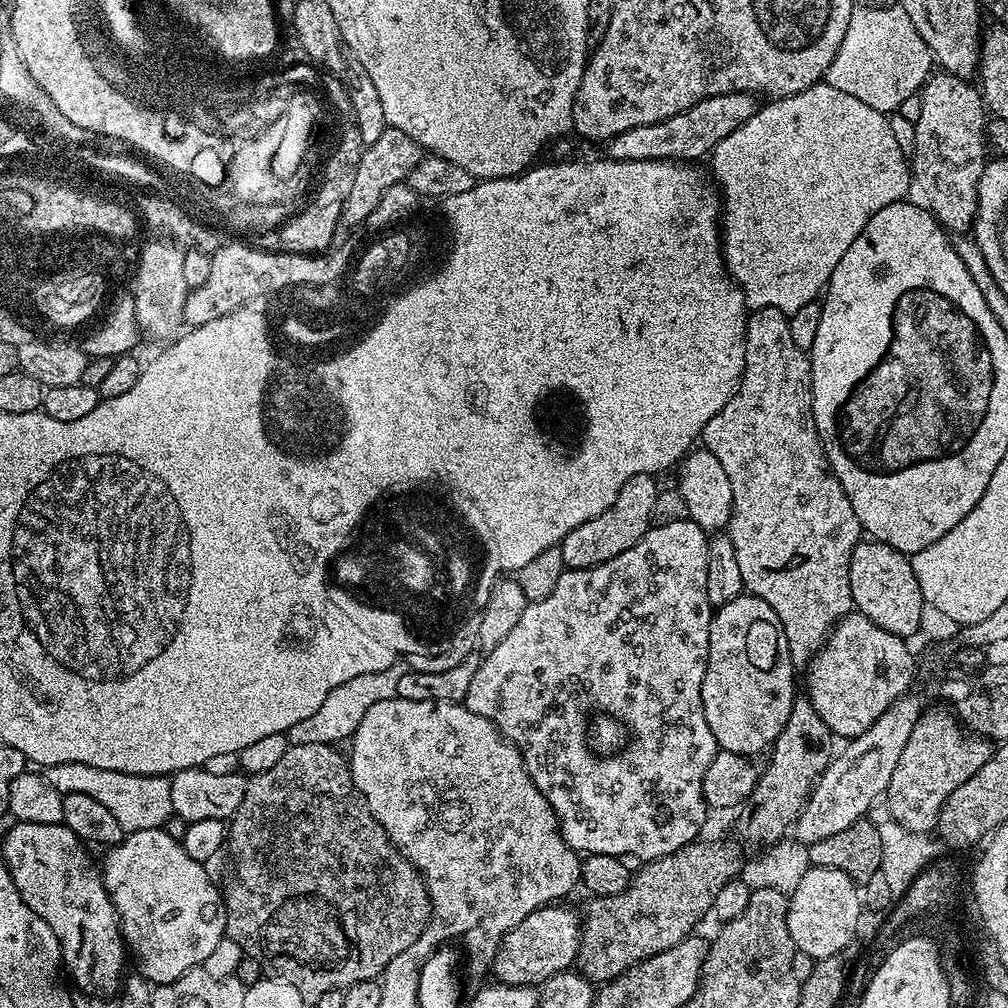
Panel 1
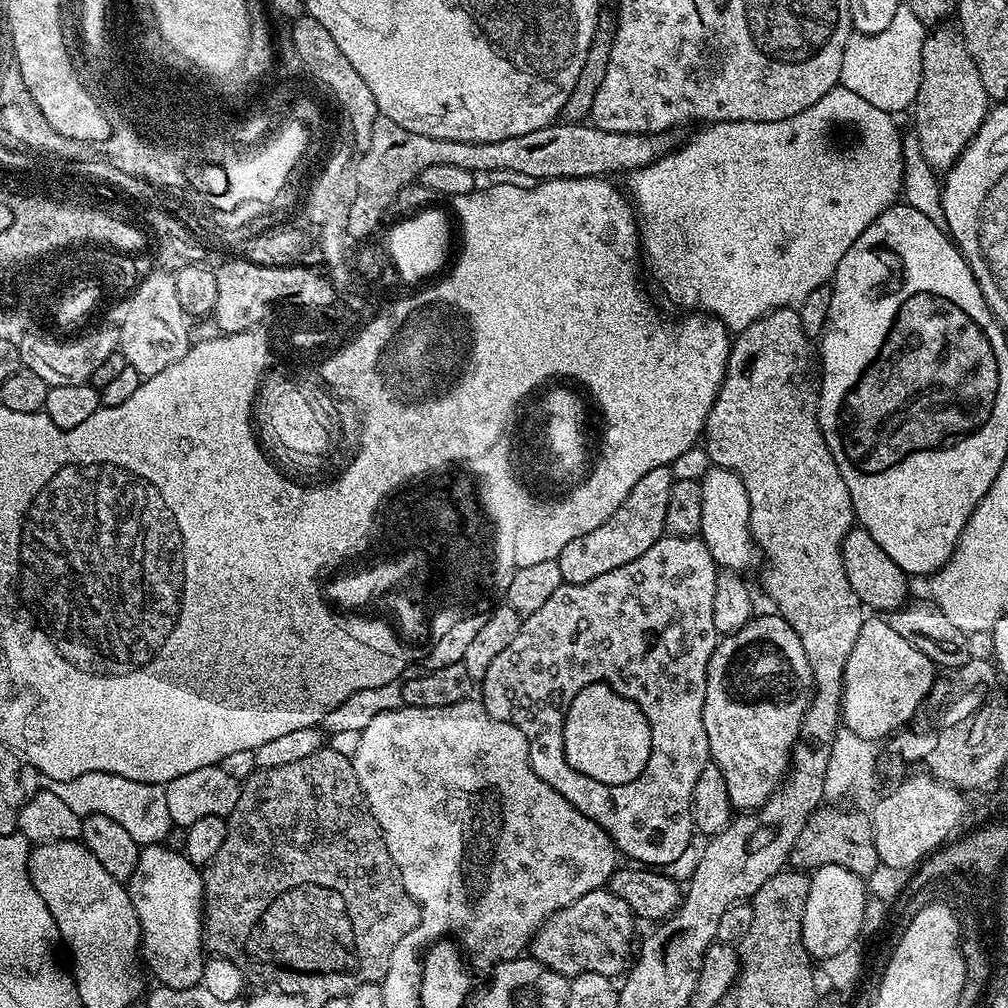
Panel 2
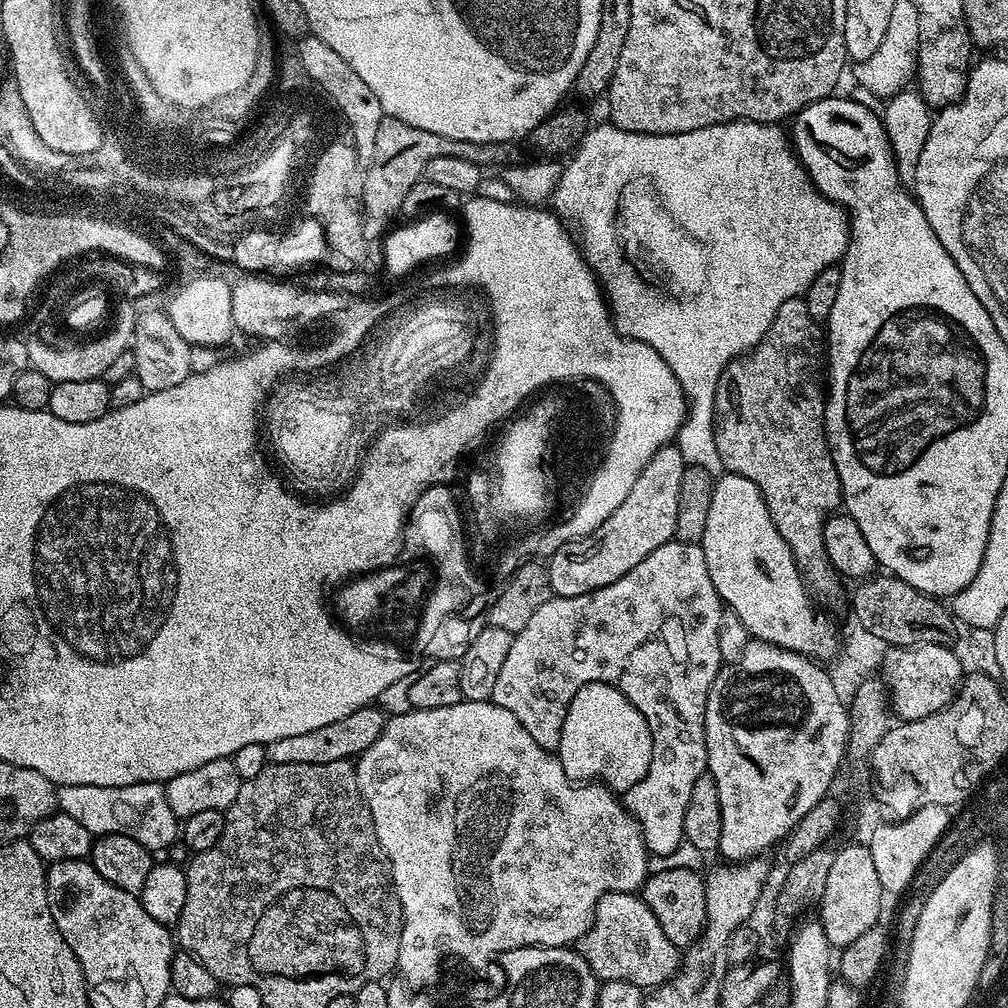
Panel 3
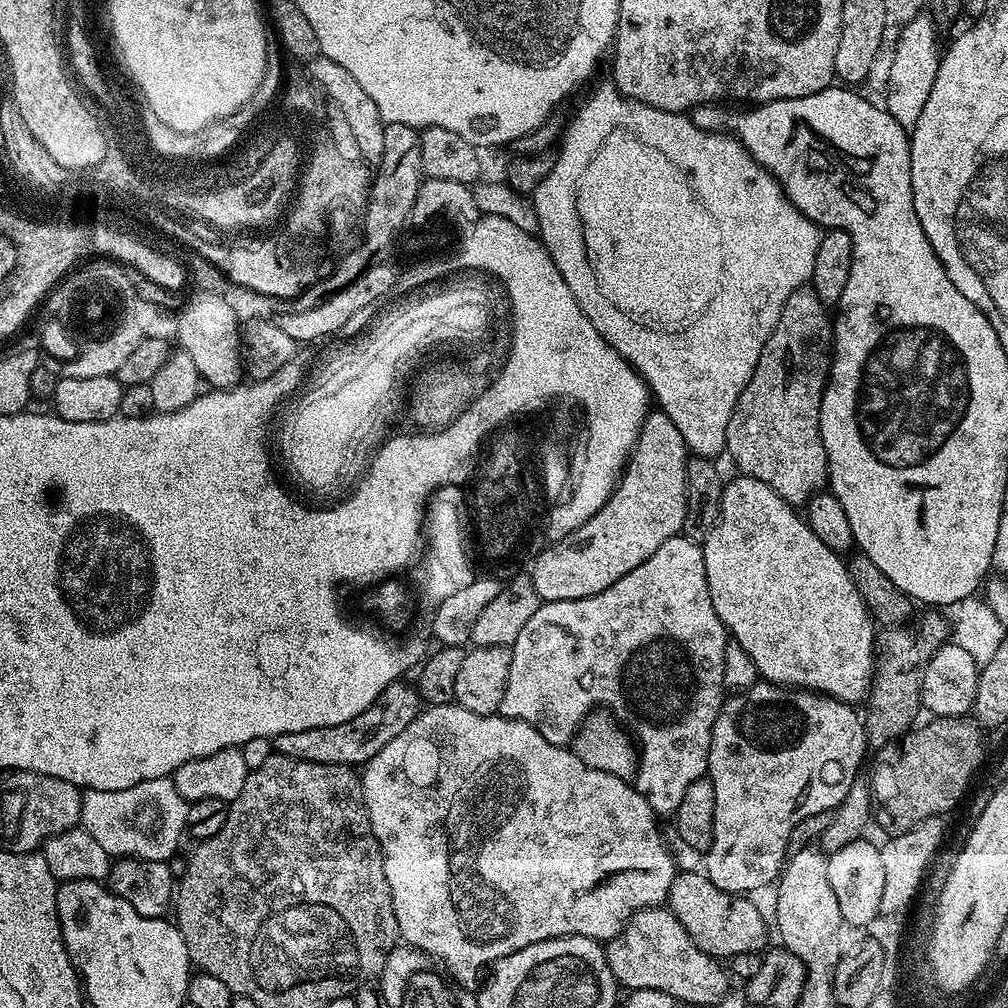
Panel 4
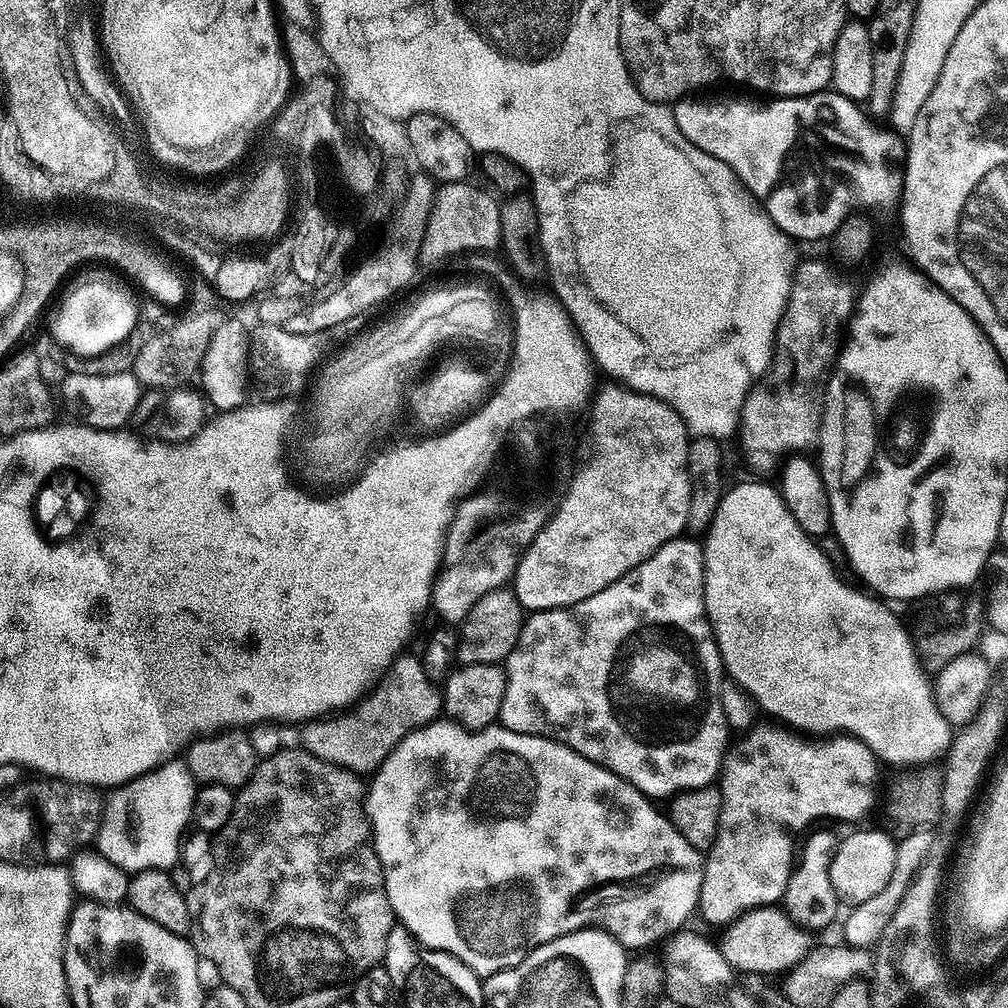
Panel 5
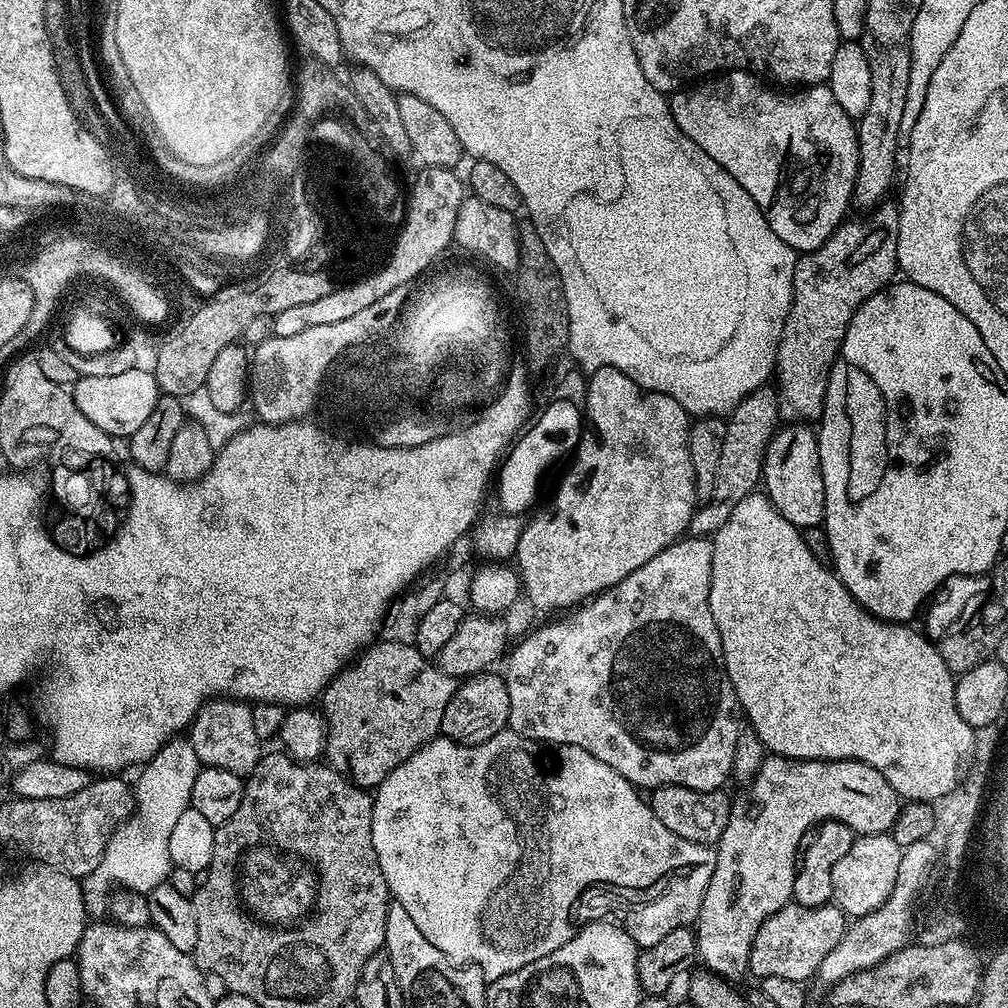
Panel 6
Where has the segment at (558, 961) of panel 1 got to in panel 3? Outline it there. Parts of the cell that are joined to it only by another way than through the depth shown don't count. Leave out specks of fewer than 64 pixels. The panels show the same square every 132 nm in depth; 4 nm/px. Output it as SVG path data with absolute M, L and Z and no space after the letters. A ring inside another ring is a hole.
M607 892L598 903L596 913L592 915L592 925L588 933L580 937L578 951L584 957L590 970L595 974L597 981L617 980L618 982L630 982L642 990L651 990L668 983L676 975L682 964L682 952L670 938L658 926L658 918L646 906L646 902L631 892Z

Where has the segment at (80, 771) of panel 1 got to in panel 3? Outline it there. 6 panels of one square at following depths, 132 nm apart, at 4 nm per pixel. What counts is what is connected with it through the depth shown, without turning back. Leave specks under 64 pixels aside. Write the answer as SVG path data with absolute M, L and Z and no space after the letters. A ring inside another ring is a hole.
M61 784L56 790L59 811L74 818L93 837L126 834L153 854L163 853L178 838L178 821L170 802L166 802L164 784L130 786L82 786Z

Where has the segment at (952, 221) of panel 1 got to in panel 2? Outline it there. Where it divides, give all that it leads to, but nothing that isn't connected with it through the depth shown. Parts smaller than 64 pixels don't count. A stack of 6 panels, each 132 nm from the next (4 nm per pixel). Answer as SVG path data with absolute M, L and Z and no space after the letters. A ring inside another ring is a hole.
M940 26L927 33L922 48L921 76L912 105L914 112L914 135L919 140L922 156L935 172L946 172L952 168L953 163L959 158L969 141L976 136L976 132L987 120L990 111L990 97L986 94L978 68L970 58L964 46L963 39L957 31L952 31Z

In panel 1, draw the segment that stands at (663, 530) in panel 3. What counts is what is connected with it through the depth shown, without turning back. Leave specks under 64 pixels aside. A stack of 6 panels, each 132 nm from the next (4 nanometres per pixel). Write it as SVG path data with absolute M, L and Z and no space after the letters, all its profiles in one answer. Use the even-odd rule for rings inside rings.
M634 474L622 490L618 490L618 498L598 514L598 518L590 518L590 522L582 522L582 526L574 526L566 538L562 538L559 548L562 550L565 569L593 568L602 562L610 562L610 558L618 558L625 550L630 550L634 542L638 542L648 533L654 524L654 502L658 491L657 477L653 474Z

